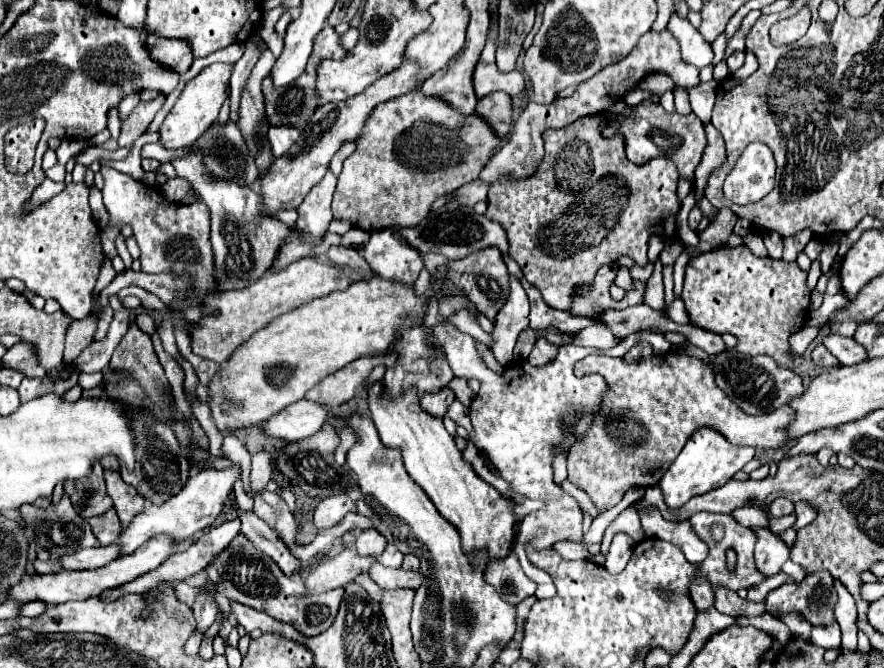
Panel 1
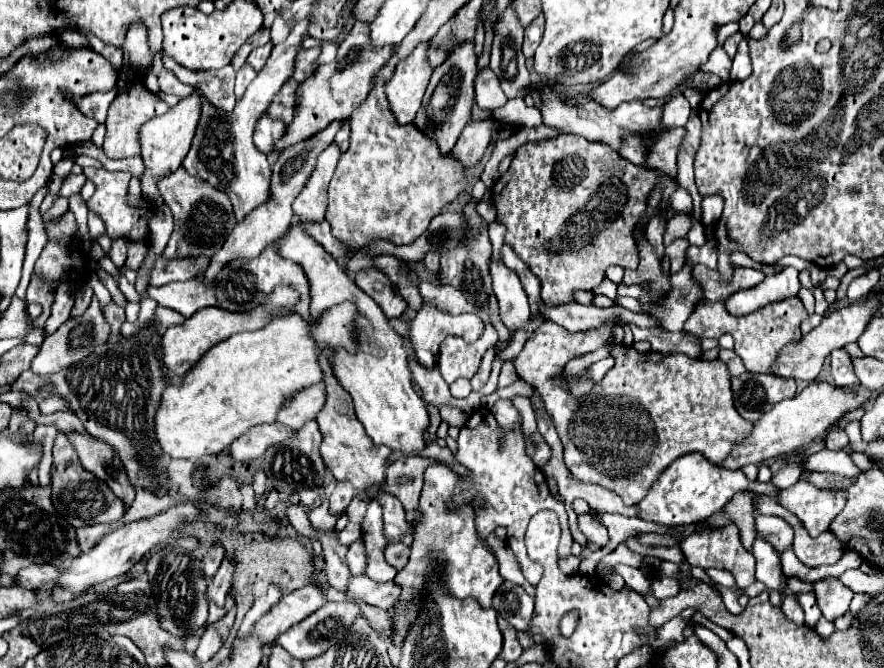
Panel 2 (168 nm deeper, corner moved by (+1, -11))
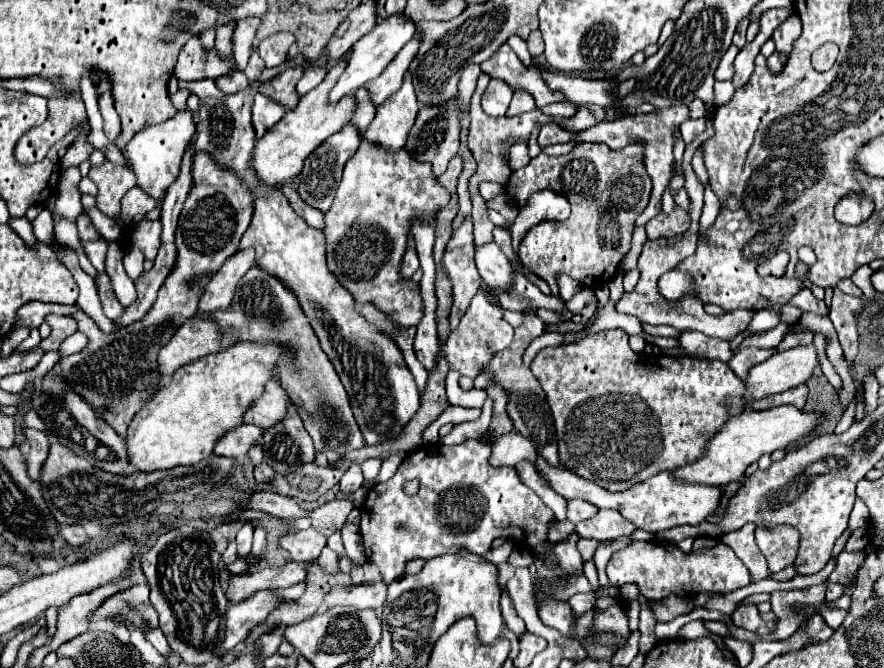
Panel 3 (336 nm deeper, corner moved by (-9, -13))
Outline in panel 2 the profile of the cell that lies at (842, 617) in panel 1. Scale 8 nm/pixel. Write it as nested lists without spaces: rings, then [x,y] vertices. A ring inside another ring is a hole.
[[[825,579],[813,585],[817,595],[817,605],[827,621],[835,621],[849,611],[849,603],[853,599],[853,591],[845,587],[839,579]]]

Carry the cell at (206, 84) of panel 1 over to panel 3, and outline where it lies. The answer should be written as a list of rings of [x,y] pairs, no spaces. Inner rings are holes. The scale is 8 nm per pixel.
[[[189,111],[175,113],[175,117],[163,123],[147,125],[145,129],[141,129],[121,151],[129,169],[137,177],[137,187],[141,187],[153,199],[161,197],[169,189],[169,185],[177,179],[181,155],[185,153],[185,147],[189,145],[193,135],[195,135],[195,123]]]

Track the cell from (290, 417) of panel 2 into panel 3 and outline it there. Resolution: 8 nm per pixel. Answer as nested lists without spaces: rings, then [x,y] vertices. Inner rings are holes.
[[[267,381],[263,395],[251,403],[251,407],[243,415],[243,423],[253,423],[257,427],[273,427],[273,423],[285,417],[285,409],[289,405],[287,391],[281,389],[279,381]]]

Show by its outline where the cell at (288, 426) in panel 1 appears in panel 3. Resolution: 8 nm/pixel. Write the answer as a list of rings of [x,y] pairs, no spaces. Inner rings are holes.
[[[239,425],[231,431],[227,431],[217,443],[215,443],[215,453],[225,455],[225,457],[235,457],[243,459],[245,453],[253,443],[257,443],[261,437],[261,429],[257,425]]]

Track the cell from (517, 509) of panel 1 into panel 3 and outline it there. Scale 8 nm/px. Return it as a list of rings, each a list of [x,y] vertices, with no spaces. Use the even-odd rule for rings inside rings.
[[[506,541],[500,547],[488,551],[483,557],[487,561],[495,565],[499,565],[507,561],[513,549],[515,549],[515,545],[509,541]]]

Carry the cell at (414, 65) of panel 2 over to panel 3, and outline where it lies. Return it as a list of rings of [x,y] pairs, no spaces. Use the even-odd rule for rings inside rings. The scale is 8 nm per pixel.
[[[405,75],[401,89],[377,105],[377,117],[363,131],[363,139],[383,147],[385,151],[399,151],[405,145],[417,113],[419,107],[415,101],[415,89],[409,75]]]

